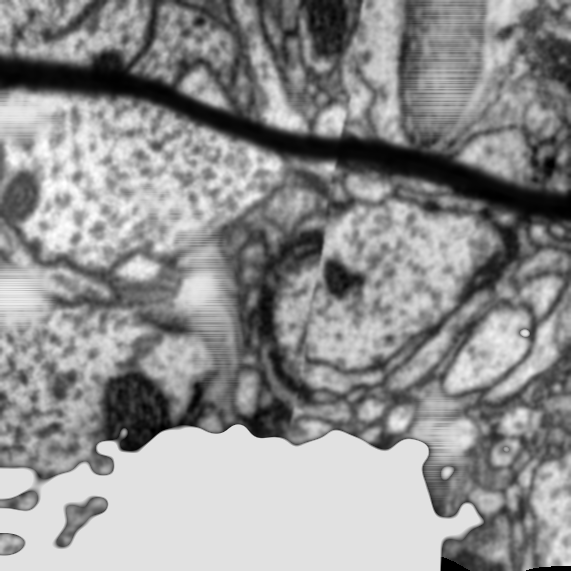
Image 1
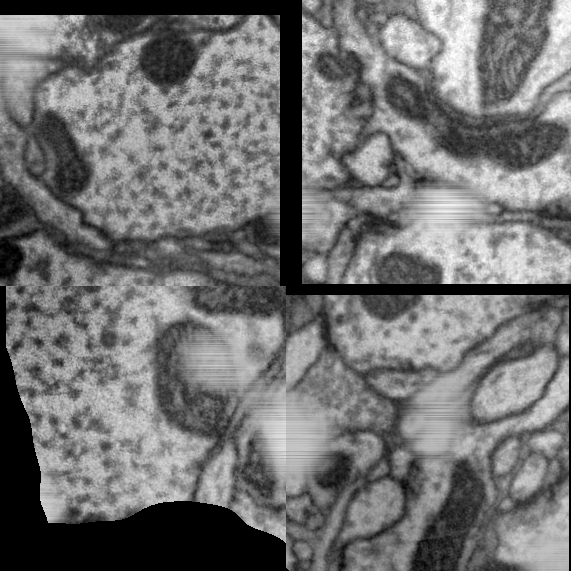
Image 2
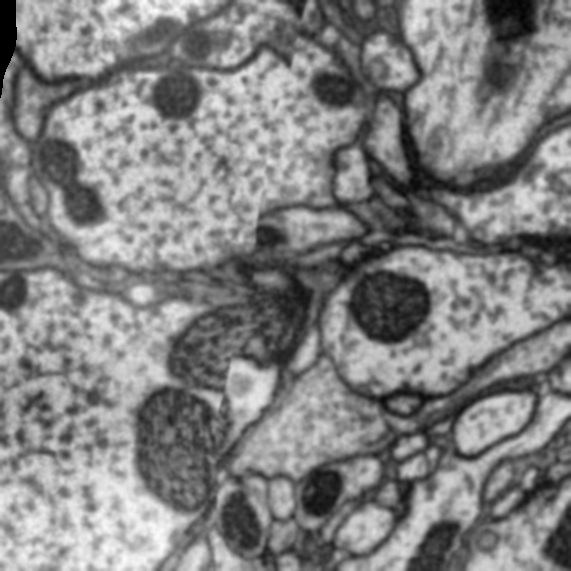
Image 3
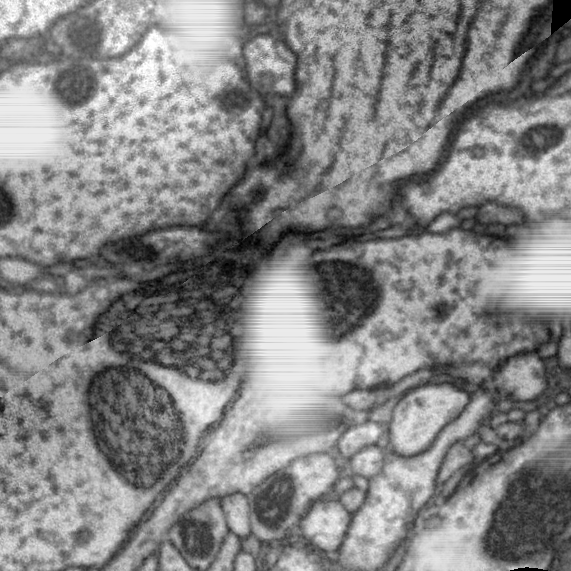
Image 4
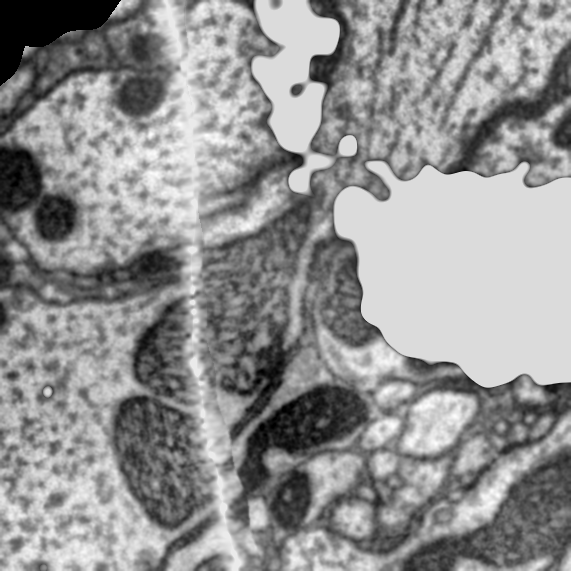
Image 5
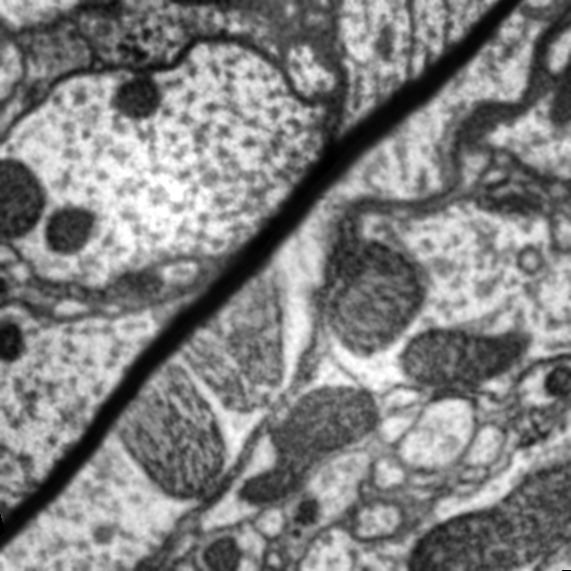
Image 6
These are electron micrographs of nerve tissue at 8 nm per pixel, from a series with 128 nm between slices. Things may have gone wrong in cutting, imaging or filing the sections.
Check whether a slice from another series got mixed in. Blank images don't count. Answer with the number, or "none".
none

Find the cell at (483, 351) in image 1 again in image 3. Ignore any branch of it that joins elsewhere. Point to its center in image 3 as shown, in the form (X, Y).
(491, 419)

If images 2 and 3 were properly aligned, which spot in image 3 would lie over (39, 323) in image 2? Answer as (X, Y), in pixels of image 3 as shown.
(21, 381)

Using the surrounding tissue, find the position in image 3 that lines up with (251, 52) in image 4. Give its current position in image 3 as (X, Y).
(364, 40)

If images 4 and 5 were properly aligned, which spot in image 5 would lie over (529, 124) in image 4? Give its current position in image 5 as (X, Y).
(555, 119)

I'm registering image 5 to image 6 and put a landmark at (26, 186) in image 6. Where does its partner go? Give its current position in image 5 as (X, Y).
(29, 173)

